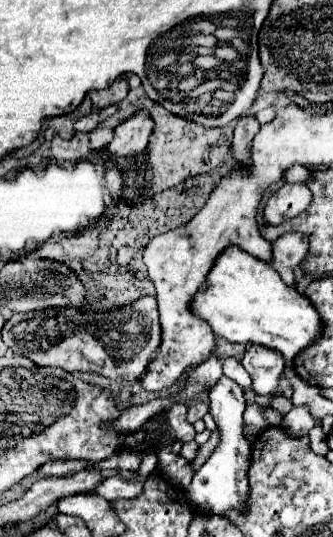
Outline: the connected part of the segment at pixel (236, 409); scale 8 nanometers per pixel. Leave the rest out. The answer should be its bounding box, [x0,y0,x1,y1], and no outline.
[187,376,249,514]

